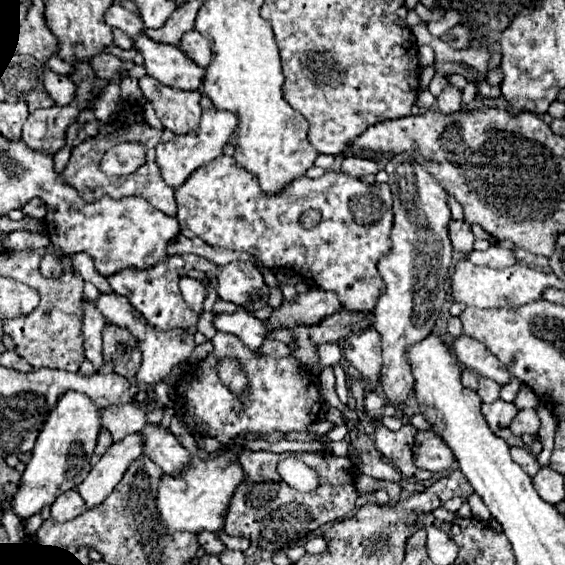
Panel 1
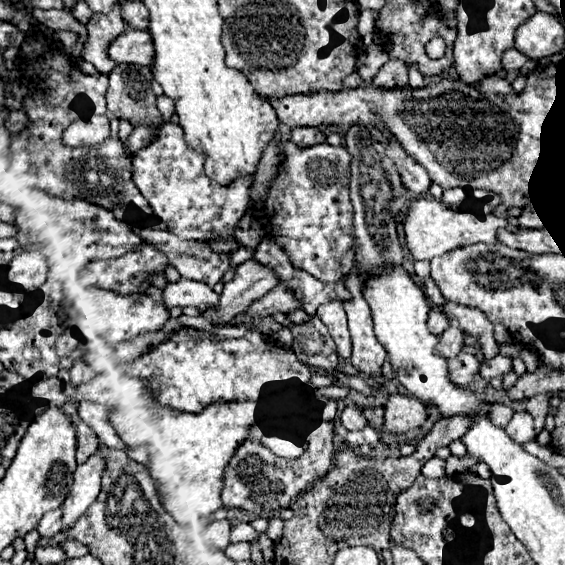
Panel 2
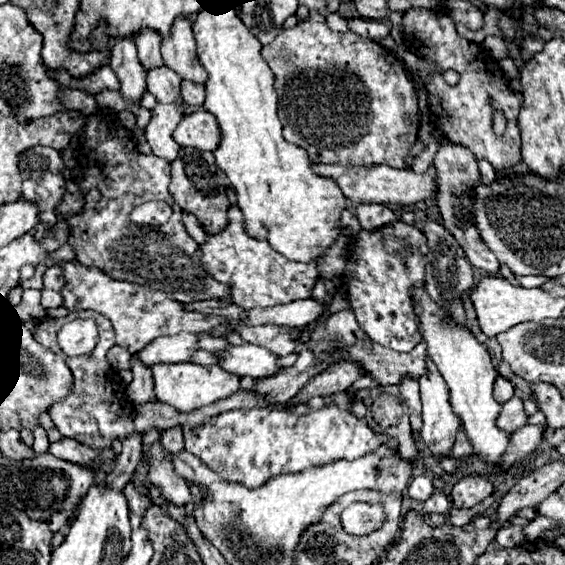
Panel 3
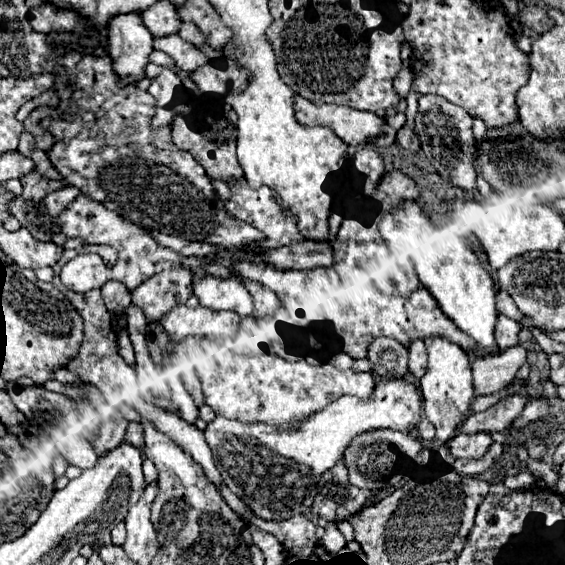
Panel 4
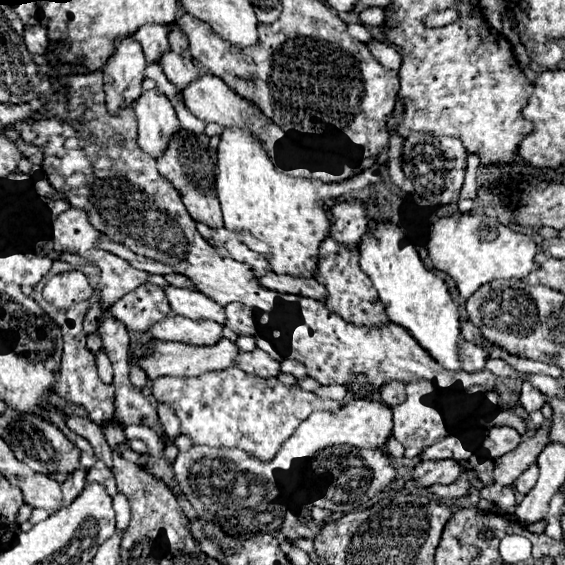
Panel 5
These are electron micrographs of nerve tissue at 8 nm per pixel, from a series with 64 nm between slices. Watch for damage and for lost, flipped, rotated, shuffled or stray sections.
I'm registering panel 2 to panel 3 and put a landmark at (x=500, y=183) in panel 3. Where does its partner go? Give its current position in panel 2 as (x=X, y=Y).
(x=429, y=96)

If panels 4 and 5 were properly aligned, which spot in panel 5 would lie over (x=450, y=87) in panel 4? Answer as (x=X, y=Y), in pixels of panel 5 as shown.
(x=445, y=118)

